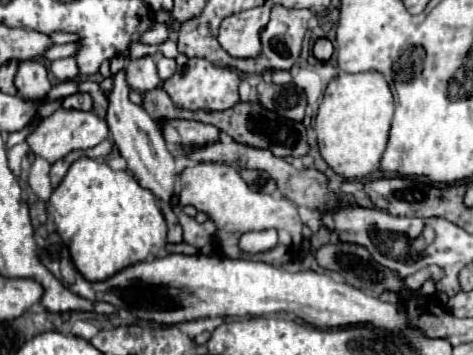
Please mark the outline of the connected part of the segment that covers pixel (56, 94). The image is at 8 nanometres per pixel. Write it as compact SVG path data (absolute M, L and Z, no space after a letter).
M66 80L66 82L60 82L58 86L52 88L52 92L48 94L46 102L52 102L52 100L58 100L60 96L66 98L66 96L72 96L78 92L78 82L76 80Z

